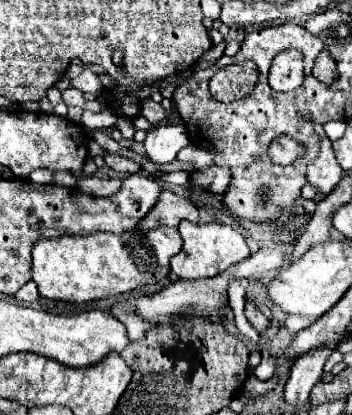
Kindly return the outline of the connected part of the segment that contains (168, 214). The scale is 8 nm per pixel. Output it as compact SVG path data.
M161 191L159 201L153 205L151 213L147 213L147 217L143 217L143 221L139 221L139 229L147 231L147 229L155 229L159 225L169 225L169 227L177 227L179 221L191 221L197 223L199 221L199 209L191 199L179 197L171 191Z

